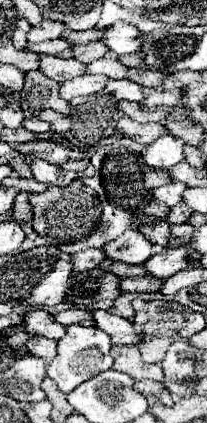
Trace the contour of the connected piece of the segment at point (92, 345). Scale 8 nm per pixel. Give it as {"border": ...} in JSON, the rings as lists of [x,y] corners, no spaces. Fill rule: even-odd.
{"border":[[[70,324],[68,334],[62,340],[58,340],[58,356],[48,364],[46,374],[58,384],[58,388],[62,392],[68,394],[82,382],[90,380],[92,376],[112,368],[114,358],[112,358],[110,350],[112,350],[112,338],[108,338],[108,334],[104,330],[100,330],[98,326],[86,328],[82,324]]]}

